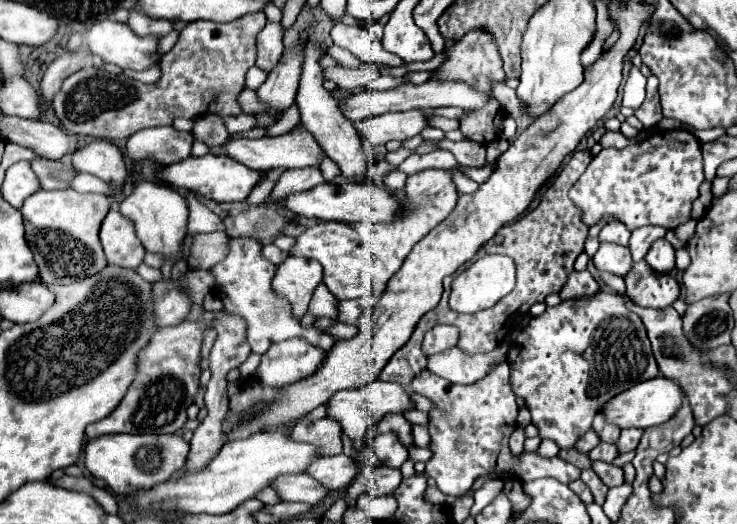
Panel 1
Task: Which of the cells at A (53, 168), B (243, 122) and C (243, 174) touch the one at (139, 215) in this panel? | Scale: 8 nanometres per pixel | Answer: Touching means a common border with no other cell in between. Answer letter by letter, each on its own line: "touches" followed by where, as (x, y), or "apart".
A: apart
B: apart
C: touches (168, 184)

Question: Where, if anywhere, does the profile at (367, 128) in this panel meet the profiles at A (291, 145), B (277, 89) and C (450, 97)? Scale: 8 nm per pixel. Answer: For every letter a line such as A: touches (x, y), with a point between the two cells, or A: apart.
A: apart
B: apart
C: touches (387, 112)

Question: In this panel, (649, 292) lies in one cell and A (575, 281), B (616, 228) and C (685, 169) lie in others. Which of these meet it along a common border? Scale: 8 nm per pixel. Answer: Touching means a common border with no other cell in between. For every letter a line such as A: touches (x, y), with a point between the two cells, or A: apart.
A: apart
B: apart
C: apart

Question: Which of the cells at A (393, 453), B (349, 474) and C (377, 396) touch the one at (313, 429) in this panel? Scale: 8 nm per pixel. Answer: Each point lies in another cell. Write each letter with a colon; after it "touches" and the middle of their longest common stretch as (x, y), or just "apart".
A: apart
B: touches (329, 455)
C: touches (336, 422)

